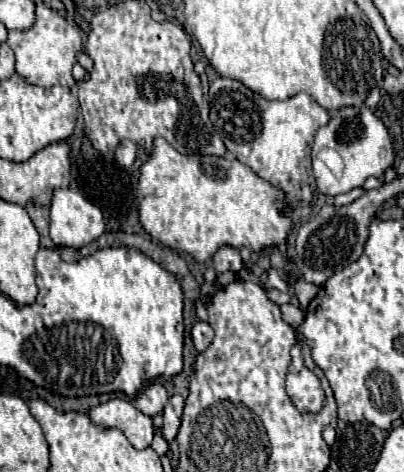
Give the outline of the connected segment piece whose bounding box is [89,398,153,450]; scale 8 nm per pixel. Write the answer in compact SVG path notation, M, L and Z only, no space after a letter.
M111 398L109 402L95 406L89 412L89 418L97 426L121 430L137 450L147 448L153 440L151 418L143 416L143 412L139 412L131 400Z

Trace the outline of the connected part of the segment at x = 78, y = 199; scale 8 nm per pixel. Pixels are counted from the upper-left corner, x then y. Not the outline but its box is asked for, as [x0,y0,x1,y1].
[51,188,105,248]

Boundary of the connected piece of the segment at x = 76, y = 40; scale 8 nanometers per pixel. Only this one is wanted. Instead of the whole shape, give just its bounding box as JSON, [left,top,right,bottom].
[7,4,83,88]

